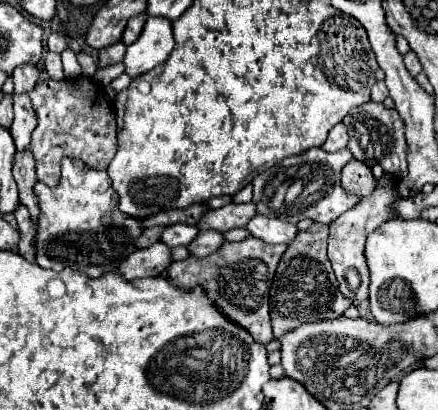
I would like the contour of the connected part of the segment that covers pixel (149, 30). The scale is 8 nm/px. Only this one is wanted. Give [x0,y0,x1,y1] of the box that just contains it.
[123,17,173,79]

